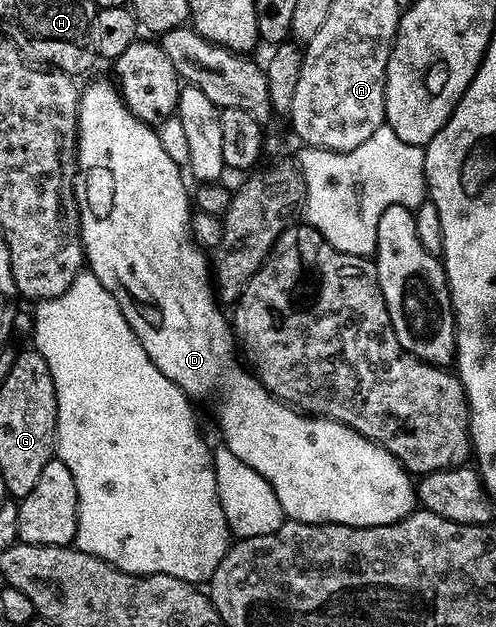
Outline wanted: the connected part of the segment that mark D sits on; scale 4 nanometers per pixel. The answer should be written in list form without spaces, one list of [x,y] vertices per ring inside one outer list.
[[[109,79],[94,80],[90,85],[83,87],[80,92],[78,102],[78,181],[74,183],[74,189],[78,195],[78,213],[80,214],[80,230],[82,231],[82,247],[84,249],[84,260],[90,271],[96,278],[100,278],[100,286],[116,298],[128,326],[136,334],[140,346],[152,358],[156,370],[164,374],[181,392],[185,392],[187,397],[210,396],[219,388],[222,391],[222,401],[218,404],[218,424],[222,427],[221,443],[228,450],[240,458],[246,466],[256,470],[265,478],[271,489],[279,499],[280,506],[286,518],[308,522],[309,524],[343,524],[344,526],[356,526],[357,528],[367,528],[368,526],[384,526],[385,524],[395,524],[397,520],[403,520],[409,516],[416,508],[416,484],[412,479],[411,473],[406,471],[406,467],[399,462],[396,457],[388,450],[384,450],[375,440],[364,438],[356,430],[352,430],[348,425],[341,424],[335,420],[324,416],[308,416],[298,411],[297,408],[283,404],[270,391],[260,383],[253,371],[245,370],[242,372],[243,365],[234,361],[236,356],[236,337],[231,321],[222,311],[223,305],[220,303],[215,289],[212,287],[212,264],[194,239],[192,231],[192,196],[186,193],[186,184],[182,181],[183,169],[160,146],[160,138],[157,131],[151,125],[140,122],[128,110],[128,106],[122,100],[122,94]]]

